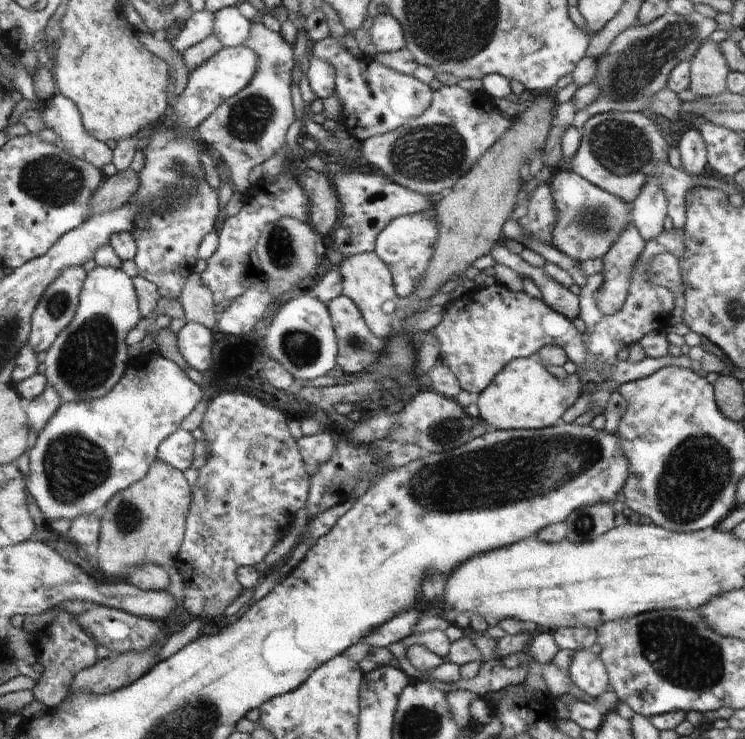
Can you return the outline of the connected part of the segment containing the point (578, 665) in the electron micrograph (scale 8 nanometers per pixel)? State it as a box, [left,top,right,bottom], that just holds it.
[569,650,610,698]

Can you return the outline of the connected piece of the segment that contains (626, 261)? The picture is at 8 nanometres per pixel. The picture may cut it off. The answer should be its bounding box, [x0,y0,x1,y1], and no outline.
[598,222,645,315]

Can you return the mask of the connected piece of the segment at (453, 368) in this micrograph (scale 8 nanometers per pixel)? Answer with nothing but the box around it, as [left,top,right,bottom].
[430,283,689,395]

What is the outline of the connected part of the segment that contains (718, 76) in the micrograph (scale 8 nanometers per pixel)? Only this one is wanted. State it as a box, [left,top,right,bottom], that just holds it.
[690,40,729,97]

